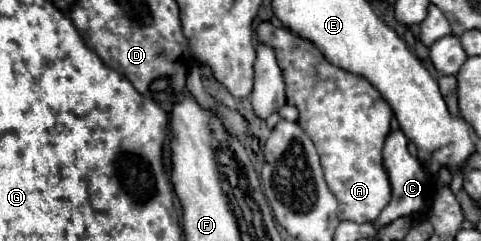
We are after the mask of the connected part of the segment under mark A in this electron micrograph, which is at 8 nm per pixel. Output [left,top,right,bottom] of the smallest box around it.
[257,20,393,222]

